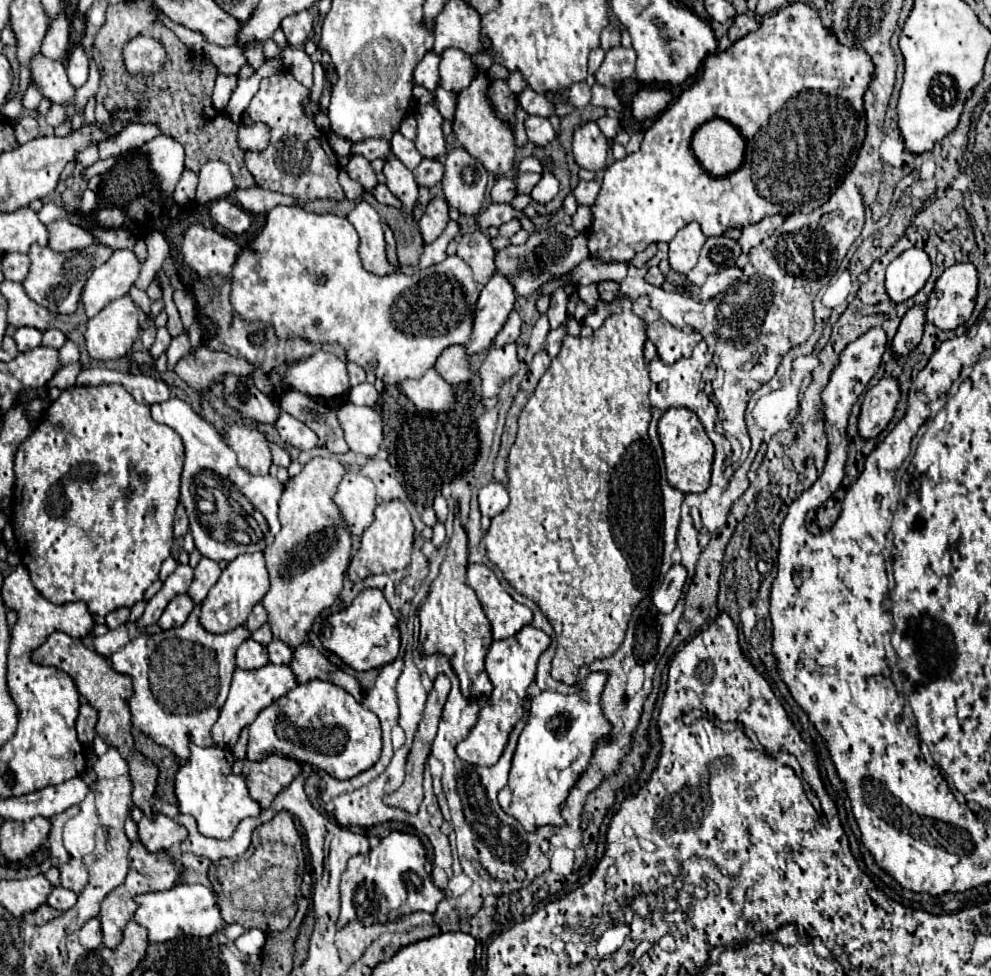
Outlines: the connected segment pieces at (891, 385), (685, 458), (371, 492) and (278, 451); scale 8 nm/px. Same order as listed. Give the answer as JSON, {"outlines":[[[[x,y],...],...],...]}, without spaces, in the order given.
{"outlines":[[[[894,376],[882,378],[864,394],[858,430],[862,438],[878,436],[894,416],[896,404],[900,400],[900,380]]],[[[670,408],[660,418],[658,434],[660,434],[662,448],[664,448],[664,464],[666,464],[666,476],[668,476],[670,486],[684,492],[684,494],[704,492],[710,486],[714,444],[706,436],[698,416],[686,408]]],[[[346,472],[334,494],[334,504],[340,508],[348,532],[360,538],[372,524],[374,510],[378,506],[376,484],[364,474]]],[[[270,444],[270,450],[272,450],[272,458],[274,458],[274,464],[276,466],[284,466],[284,468],[288,468],[290,464],[292,464],[292,460],[290,460],[290,456],[288,456],[288,452],[280,446],[280,444]]]]}

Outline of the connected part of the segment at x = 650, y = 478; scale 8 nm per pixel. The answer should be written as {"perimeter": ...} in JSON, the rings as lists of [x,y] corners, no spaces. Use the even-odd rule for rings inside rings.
{"perimeter":[[[626,308],[620,314],[610,314],[604,324],[590,336],[590,338],[574,338],[566,336],[562,342],[560,354],[552,360],[550,368],[546,374],[540,378],[534,394],[530,396],[528,404],[524,406],[520,418],[518,418],[518,436],[516,442],[510,450],[510,466],[508,466],[508,492],[510,492],[510,506],[492,518],[490,530],[484,534],[484,548],[486,556],[490,562],[494,562],[504,578],[526,598],[536,602],[548,622],[552,624],[558,645],[556,654],[552,660],[552,678],[566,684],[576,684],[578,682],[578,668],[598,660],[612,656],[618,646],[624,640],[626,626],[630,620],[632,610],[638,606],[638,602],[652,592],[658,576],[660,576],[660,566],[662,566],[662,544],[660,552],[656,546],[656,540],[662,538],[662,522],[644,522],[644,514],[654,508],[662,508],[662,496],[658,496],[658,484],[660,484],[660,474],[658,466],[654,460],[654,454],[650,454],[648,446],[648,424],[650,424],[650,402],[648,402],[648,390],[650,390],[650,378],[648,378],[648,366],[644,362],[644,342],[646,342],[646,326],[640,316],[636,316],[630,308]]]}

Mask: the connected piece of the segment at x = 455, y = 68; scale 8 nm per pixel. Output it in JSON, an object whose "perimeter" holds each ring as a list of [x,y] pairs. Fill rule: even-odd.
{"perimeter":[[[446,48],[442,52],[440,60],[440,78],[442,78],[442,88],[460,92],[470,86],[472,78],[476,78],[478,68],[470,62],[468,54],[458,50],[458,48]]]}

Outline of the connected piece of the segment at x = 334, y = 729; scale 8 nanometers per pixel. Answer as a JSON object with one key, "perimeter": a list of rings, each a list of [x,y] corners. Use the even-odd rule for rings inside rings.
{"perimeter":[[[310,680],[288,692],[286,704],[274,702],[264,708],[250,724],[248,760],[260,762],[268,754],[296,758],[298,762],[312,764],[338,780],[348,780],[368,768],[380,758],[382,734],[380,720],[368,708],[352,698],[340,686],[324,680]],[[306,734],[316,734],[316,748],[304,744]]]}

